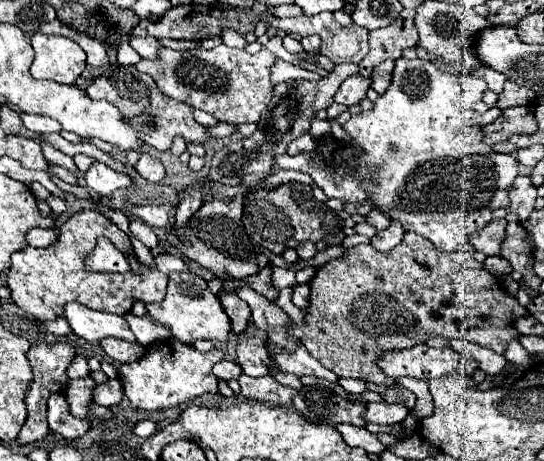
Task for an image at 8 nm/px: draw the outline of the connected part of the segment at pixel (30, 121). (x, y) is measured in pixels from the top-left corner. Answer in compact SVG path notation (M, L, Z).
M23 113L21 119L23 119L23 125L33 133L41 133L41 135L61 133L61 125L55 119L47 119L47 117L41 117L41 115L27 115L27 113Z

